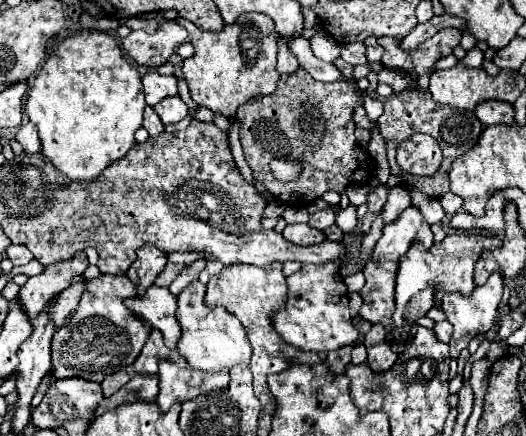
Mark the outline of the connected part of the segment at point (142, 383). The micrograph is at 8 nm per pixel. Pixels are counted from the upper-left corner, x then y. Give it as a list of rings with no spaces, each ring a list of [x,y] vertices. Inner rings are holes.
[[[132,377],[132,381],[128,381],[128,385],[124,385],[118,393],[100,401],[98,409],[92,413],[92,419],[100,417],[102,413],[112,411],[124,403],[154,401],[156,395],[158,395],[158,377]]]

